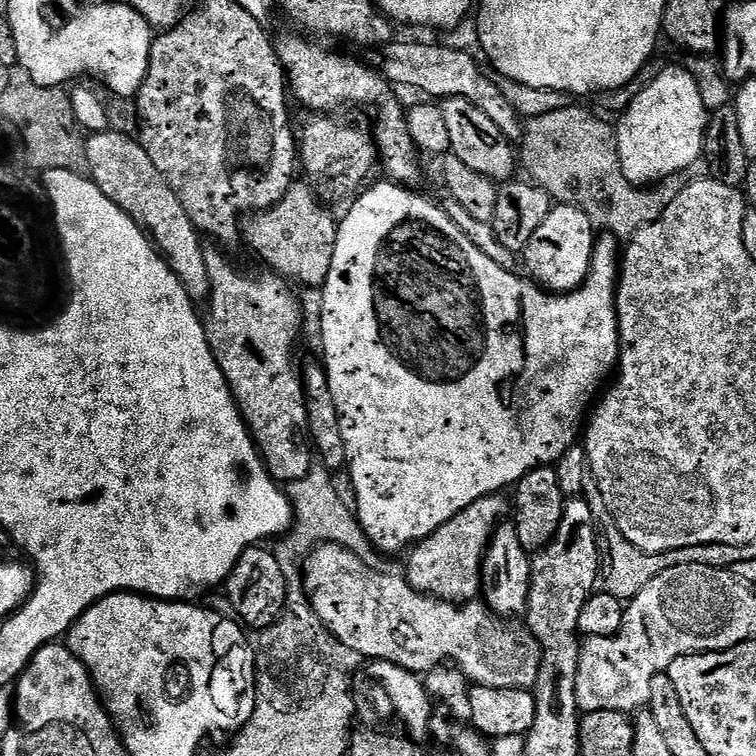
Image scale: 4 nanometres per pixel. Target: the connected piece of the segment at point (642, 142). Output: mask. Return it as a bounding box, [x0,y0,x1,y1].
[615,66,708,184]

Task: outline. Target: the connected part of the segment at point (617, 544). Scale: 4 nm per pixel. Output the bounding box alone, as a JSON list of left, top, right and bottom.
[599,534,746,602]

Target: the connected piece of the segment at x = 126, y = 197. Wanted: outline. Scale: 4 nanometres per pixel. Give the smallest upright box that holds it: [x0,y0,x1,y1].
[87,132,210,302]

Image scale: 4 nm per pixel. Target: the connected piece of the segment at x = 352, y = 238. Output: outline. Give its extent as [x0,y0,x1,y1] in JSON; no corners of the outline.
[320,182,622,553]

